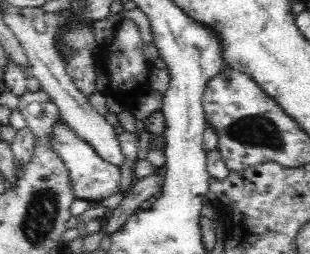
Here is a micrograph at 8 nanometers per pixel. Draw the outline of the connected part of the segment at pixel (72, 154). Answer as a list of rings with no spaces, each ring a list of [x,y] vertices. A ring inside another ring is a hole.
[[[61,119],[58,121],[53,126],[51,149],[64,162],[70,174],[70,187],[75,198],[81,198],[81,200],[87,201],[102,201],[119,192],[119,180],[122,178],[120,168],[99,157],[95,149],[85,140],[78,138],[77,134],[66,122],[63,122]]]

